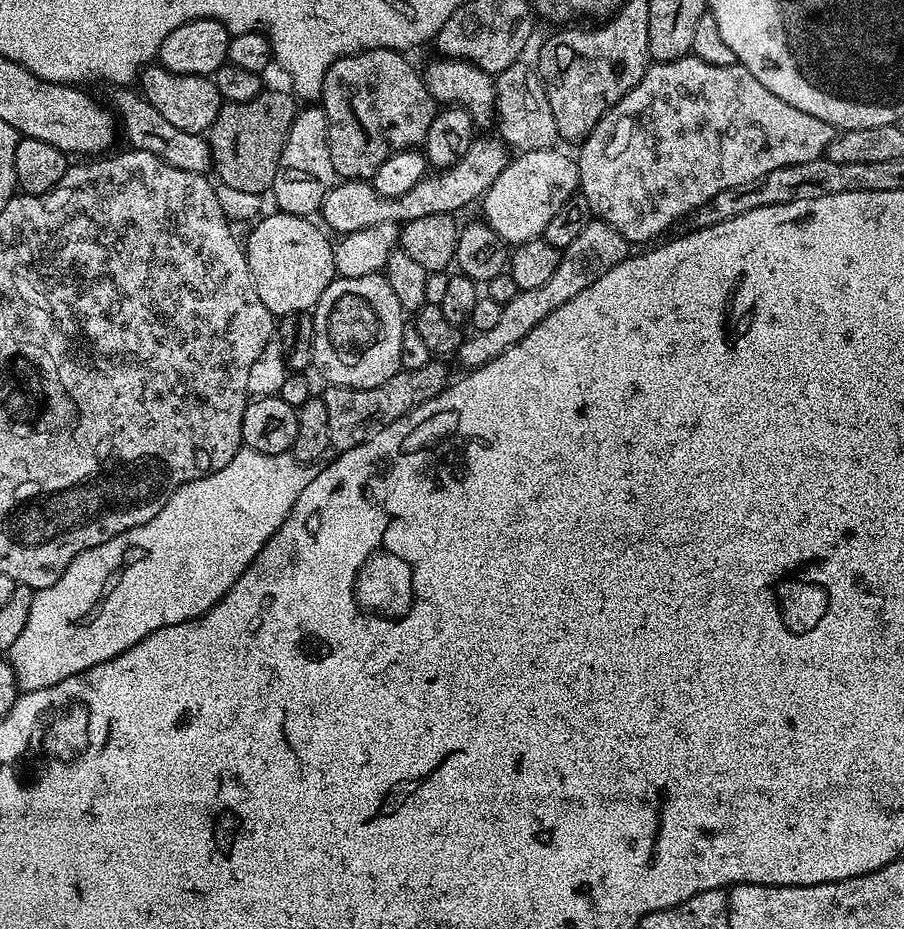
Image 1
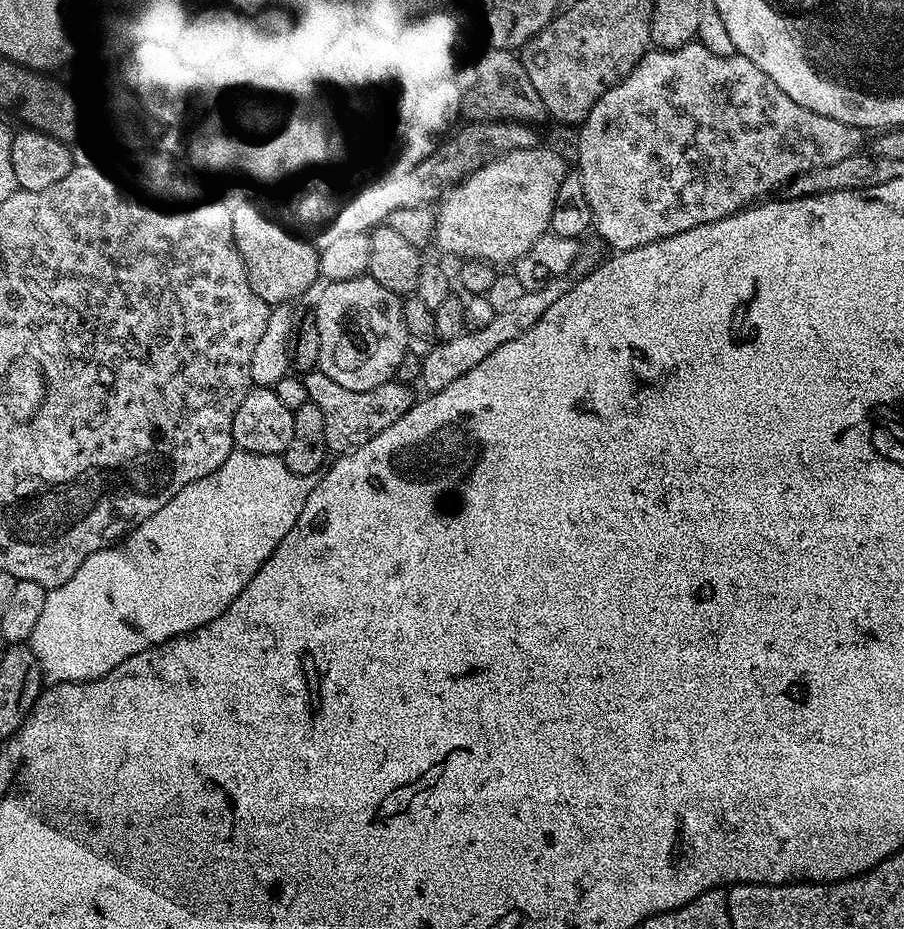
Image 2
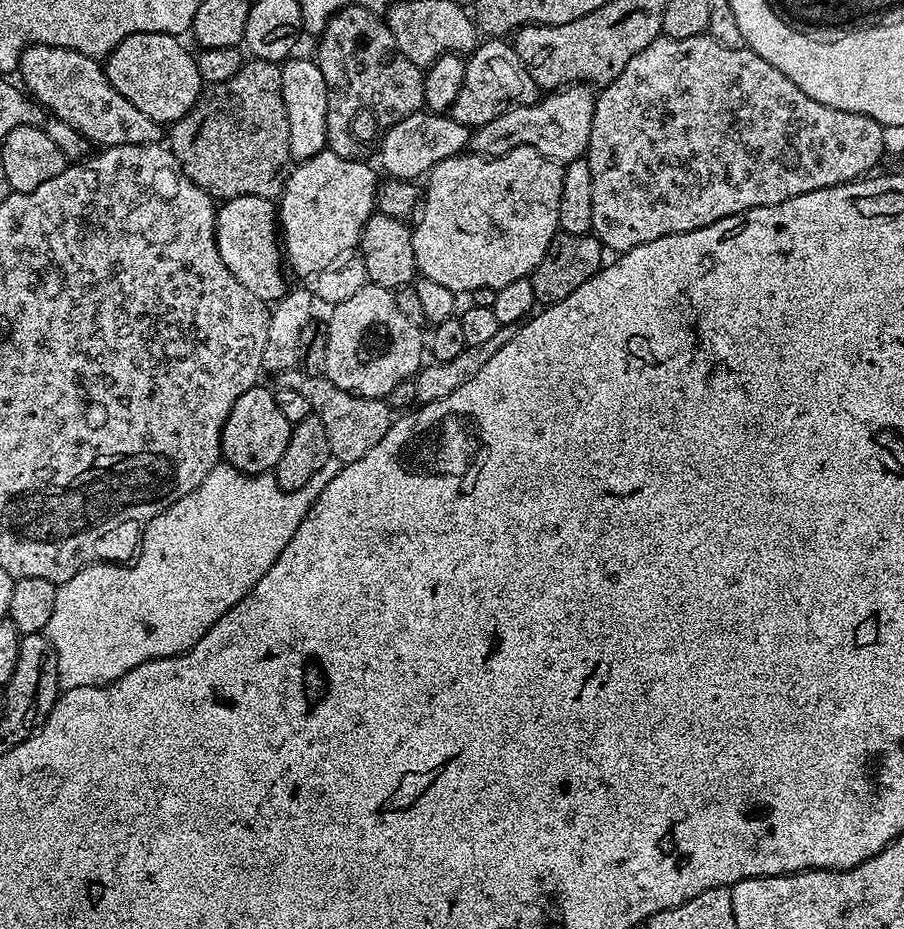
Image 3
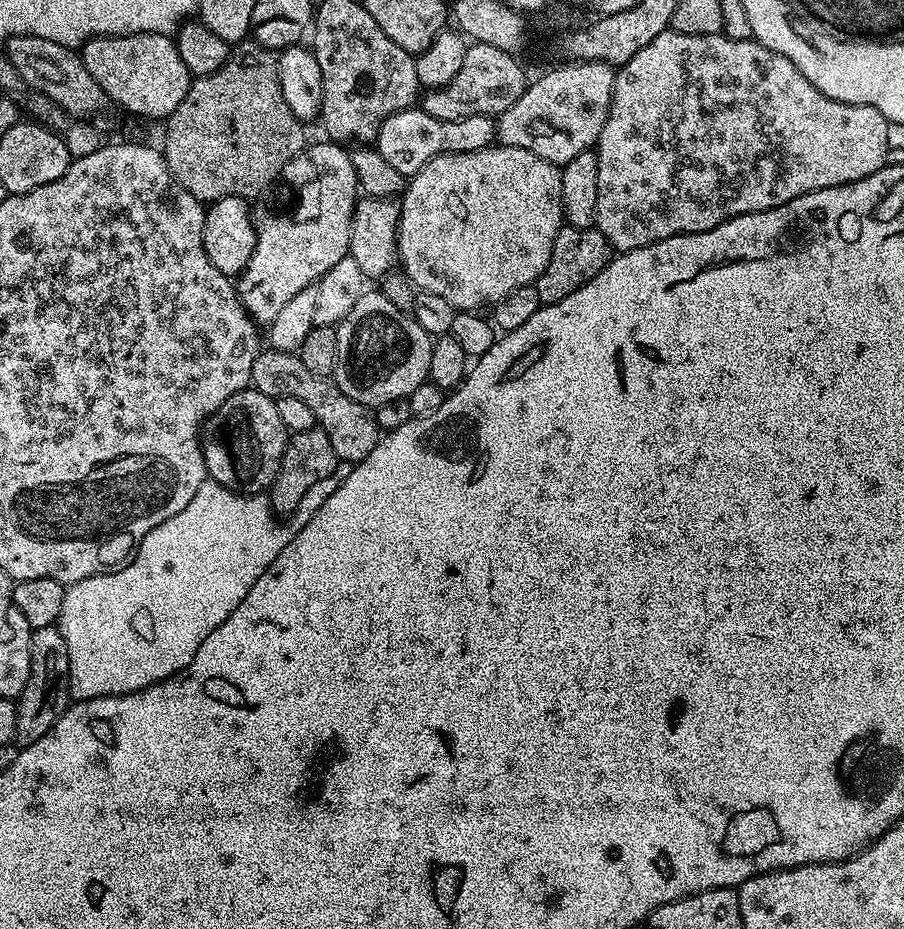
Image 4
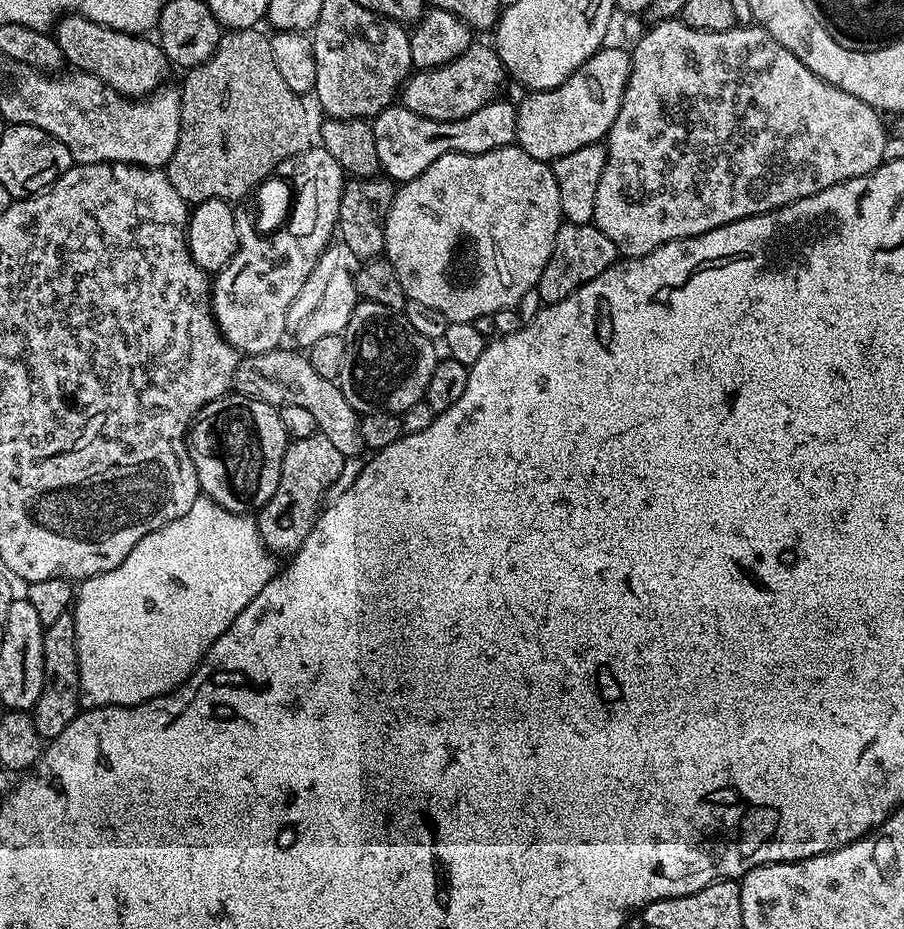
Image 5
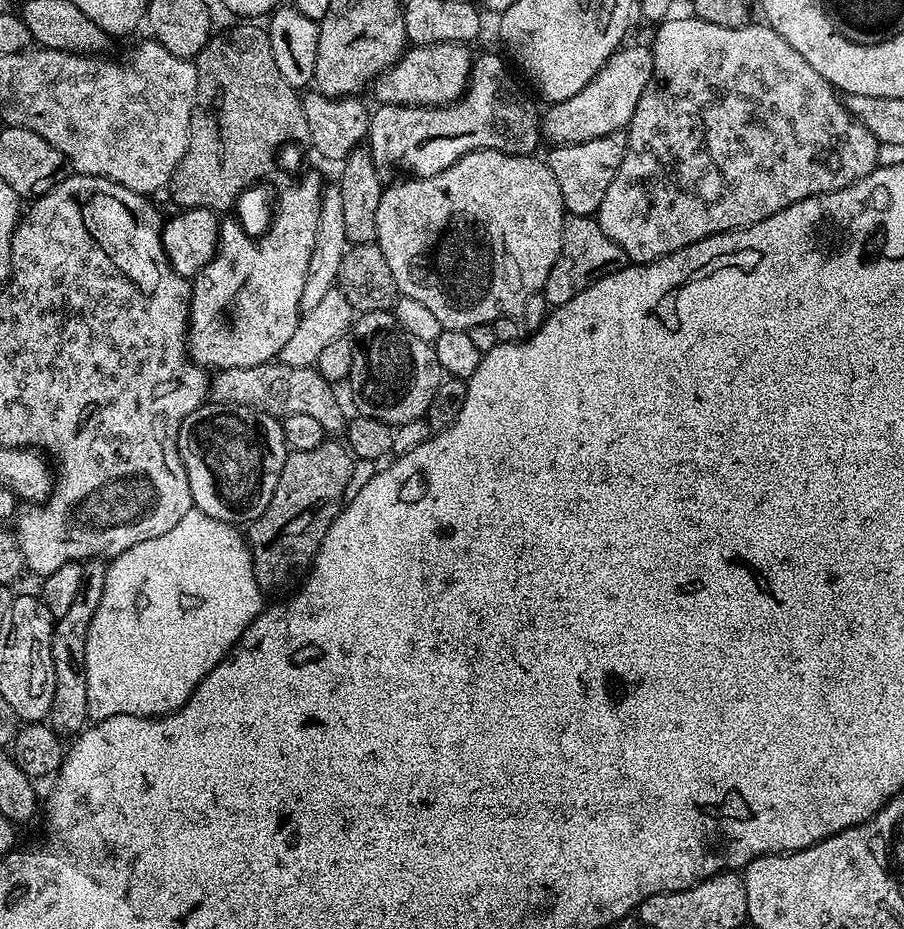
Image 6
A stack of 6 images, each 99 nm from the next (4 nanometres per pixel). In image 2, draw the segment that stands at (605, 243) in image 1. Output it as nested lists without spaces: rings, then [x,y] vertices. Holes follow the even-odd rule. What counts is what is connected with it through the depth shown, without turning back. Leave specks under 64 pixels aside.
[[[559,287],[543,288],[540,292],[525,292],[522,298],[511,310],[497,312],[494,322],[482,330],[474,332],[465,331],[458,338],[437,343],[437,348],[432,348],[428,353],[423,353],[421,362],[421,378],[419,383],[424,386],[424,392],[431,394],[446,390],[446,386],[459,382],[463,376],[468,376],[470,370],[479,368],[487,360],[491,360],[495,352],[500,351],[502,346],[516,343],[520,336],[527,336],[532,329],[539,325],[542,314],[550,310],[558,302],[562,295]]]

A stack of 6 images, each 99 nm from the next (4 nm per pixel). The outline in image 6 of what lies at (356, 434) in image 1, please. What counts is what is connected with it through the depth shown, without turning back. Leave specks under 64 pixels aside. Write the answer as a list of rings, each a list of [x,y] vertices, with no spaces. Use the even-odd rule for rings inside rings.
[[[279,362],[221,368],[210,380],[210,396],[215,403],[257,408],[259,412],[268,412],[277,418],[290,414],[311,414],[328,434],[343,433],[346,427],[346,415],[340,409],[336,391],[315,367],[286,366]]]

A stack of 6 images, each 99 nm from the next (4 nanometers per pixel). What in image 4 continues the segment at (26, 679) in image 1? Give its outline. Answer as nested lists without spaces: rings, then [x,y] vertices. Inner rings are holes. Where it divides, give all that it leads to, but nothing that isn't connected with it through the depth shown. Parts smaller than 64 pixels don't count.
[[[341,460],[329,476],[314,482],[314,486],[310,486],[310,490],[306,490],[302,502],[298,502],[295,513],[291,517],[293,520],[290,528],[283,528],[282,525],[276,524],[277,517],[272,511],[272,505],[263,495],[232,492],[226,486],[205,478],[202,486],[198,486],[198,494],[194,494],[194,498],[190,498],[190,502],[186,502],[186,506],[182,506],[182,510],[178,514],[174,514],[174,518],[166,518],[166,522],[154,526],[154,530],[150,530],[150,534],[146,534],[146,538],[142,538],[139,548],[127,563],[111,572],[101,572],[98,576],[91,576],[77,584],[67,585],[58,627],[66,642],[66,654],[70,662],[69,697],[73,701],[78,701],[93,700],[103,696],[125,696],[131,692],[141,692],[144,688],[149,688],[160,680],[168,680],[171,676],[183,673],[184,668],[190,666],[194,654],[198,654],[198,646],[202,646],[202,642],[206,642],[206,638],[210,638],[210,634],[214,634],[214,630],[218,630],[218,626],[222,626],[222,622],[226,622],[226,618],[230,618],[230,614],[236,609],[238,602],[242,602],[242,598],[246,598],[246,594],[250,594],[250,586],[254,586],[254,582],[258,582],[258,578],[262,578],[262,574],[266,574],[270,562],[274,562],[274,558],[278,558],[278,554],[282,554],[284,547],[296,537],[296,529],[306,526],[306,522],[310,522],[310,518],[314,518],[314,514],[318,514],[322,502],[326,502],[326,498],[330,498],[330,494],[334,494],[334,490],[338,490],[341,480],[345,480],[350,475],[352,466],[353,461]]]

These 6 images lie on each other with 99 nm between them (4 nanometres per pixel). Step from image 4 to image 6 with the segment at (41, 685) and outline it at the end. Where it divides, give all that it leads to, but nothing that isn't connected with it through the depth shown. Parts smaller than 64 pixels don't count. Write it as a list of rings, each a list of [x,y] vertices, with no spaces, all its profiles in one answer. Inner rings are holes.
[[[103,559],[81,563],[81,586],[70,610],[54,620],[52,625],[52,653],[54,654],[54,702],[50,706],[47,723],[61,738],[75,738],[89,723],[86,706],[86,634],[102,600],[102,586],[108,564]]]

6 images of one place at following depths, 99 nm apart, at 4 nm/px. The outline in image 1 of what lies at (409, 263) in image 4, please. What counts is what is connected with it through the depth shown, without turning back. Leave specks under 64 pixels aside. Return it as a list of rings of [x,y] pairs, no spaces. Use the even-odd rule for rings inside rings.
[[[555,147],[521,152],[509,159],[506,170],[494,178],[482,197],[484,204],[483,223],[488,224],[508,246],[525,244],[527,240],[543,237],[550,218],[562,210],[571,196],[577,195],[580,187],[580,166],[564,152]]]

